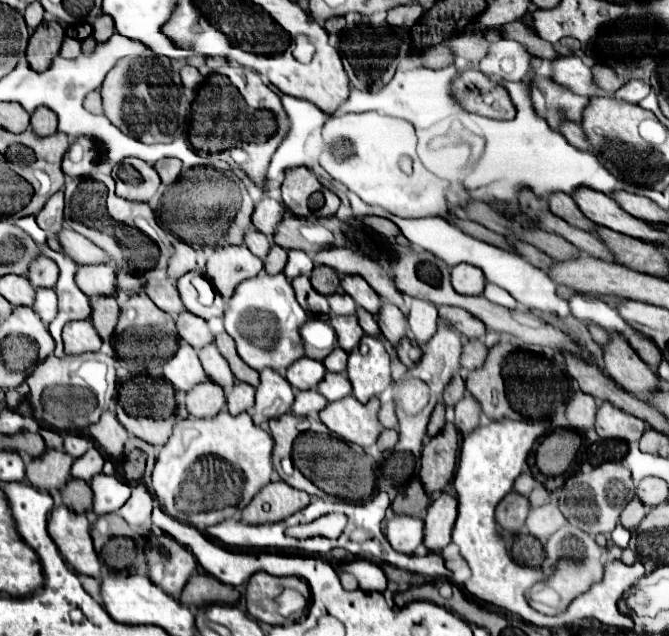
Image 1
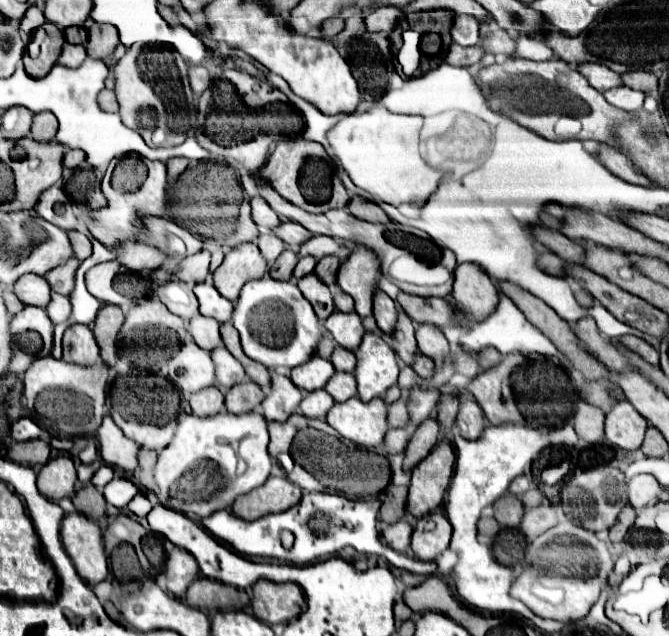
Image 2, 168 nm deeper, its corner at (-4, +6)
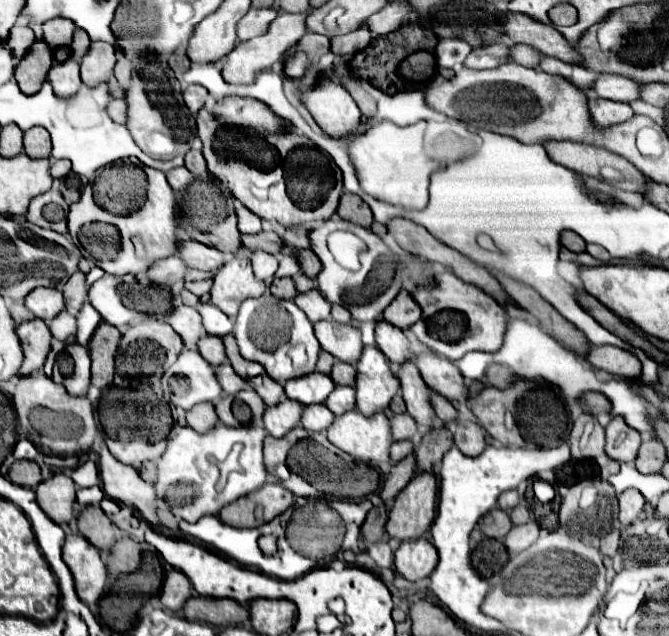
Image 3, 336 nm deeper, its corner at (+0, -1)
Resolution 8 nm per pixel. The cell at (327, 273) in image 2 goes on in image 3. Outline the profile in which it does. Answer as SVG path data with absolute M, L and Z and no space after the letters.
M304 248L304 258L300 258L300 270L310 278L316 278L316 274L320 272L320 260L310 248Z

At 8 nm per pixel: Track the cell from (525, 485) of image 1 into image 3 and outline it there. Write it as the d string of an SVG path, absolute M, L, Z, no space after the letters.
M516 490L504 492L504 494L500 494L500 498L498 498L498 508L504 510L504 512L510 512L510 510L518 504L518 500L520 500L520 496L518 496Z

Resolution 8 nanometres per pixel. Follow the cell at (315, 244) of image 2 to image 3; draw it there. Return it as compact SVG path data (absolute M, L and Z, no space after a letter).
M284 248L284 252L276 254L278 258L278 270L274 274L274 278L284 278L284 276L294 276L300 272L300 266L296 262L296 252L292 248Z

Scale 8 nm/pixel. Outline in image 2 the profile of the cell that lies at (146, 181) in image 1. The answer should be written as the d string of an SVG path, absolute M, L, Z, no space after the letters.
M148 159L148 177L144 181L144 185L136 191L136 193L116 193L116 189L112 189L112 185L108 185L108 181L112 179L112 169L106 171L104 179L102 179L102 191L108 199L108 207L100 209L96 213L90 213L88 217L96 223L90 233L104 243L106 247L114 247L114 243L120 241L128 241L128 239L136 239L136 229L138 229L138 217L148 217L148 215L166 215L166 165L162 161L150 161Z

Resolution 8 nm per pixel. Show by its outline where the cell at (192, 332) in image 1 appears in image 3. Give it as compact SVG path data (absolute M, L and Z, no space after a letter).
M204 336L200 342L198 342L198 350L200 354L204 356L204 360L208 360L208 364L212 364L214 368L224 364L228 358L224 354L224 344L220 338L216 336Z

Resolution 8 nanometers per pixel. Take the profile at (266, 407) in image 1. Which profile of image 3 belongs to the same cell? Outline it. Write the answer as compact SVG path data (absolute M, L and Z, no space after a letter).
M286 398L280 404L266 408L264 424L274 438L282 438L286 432L290 432L300 424L300 416L302 416L302 406L296 400Z

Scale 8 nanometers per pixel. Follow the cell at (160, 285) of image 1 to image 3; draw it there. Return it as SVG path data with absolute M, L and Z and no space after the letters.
M178 304L174 308L174 312L168 316L168 322L180 334L180 338L186 346L196 344L204 336L204 326L202 326L200 314L186 304Z

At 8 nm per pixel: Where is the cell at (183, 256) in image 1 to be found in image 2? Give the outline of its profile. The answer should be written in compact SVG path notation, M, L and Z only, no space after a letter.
M202 249L200 253L182 259L180 265L174 269L174 277L186 283L204 281L208 277L208 265L210 265L210 251Z

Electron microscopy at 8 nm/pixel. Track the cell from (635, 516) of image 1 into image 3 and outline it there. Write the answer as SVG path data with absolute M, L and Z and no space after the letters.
M610 530L606 536L602 536L600 540L600 552L608 558L612 558L618 552L618 544L620 544L620 532L618 530Z

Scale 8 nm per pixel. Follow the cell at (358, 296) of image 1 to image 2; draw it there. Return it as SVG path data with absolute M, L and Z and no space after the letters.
M376 289L376 297L374 297L374 317L376 317L378 327L384 333L392 333L394 323L396 323L396 305L394 305L394 301L382 289Z

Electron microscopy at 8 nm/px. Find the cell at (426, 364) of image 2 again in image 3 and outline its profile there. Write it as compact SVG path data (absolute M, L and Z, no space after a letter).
M430 392L430 398L432 398L432 406L434 406L434 410L436 410L436 414L438 414L438 418L440 418L442 422L452 422L452 420L458 418L456 408L454 408L446 398L442 398L442 396L436 394L436 392Z

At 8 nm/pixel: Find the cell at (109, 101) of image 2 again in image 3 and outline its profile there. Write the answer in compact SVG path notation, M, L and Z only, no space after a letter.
M118 98L118 100L112 100L108 104L108 114L114 122L118 124L126 124L126 116L128 116L128 104L124 98Z

